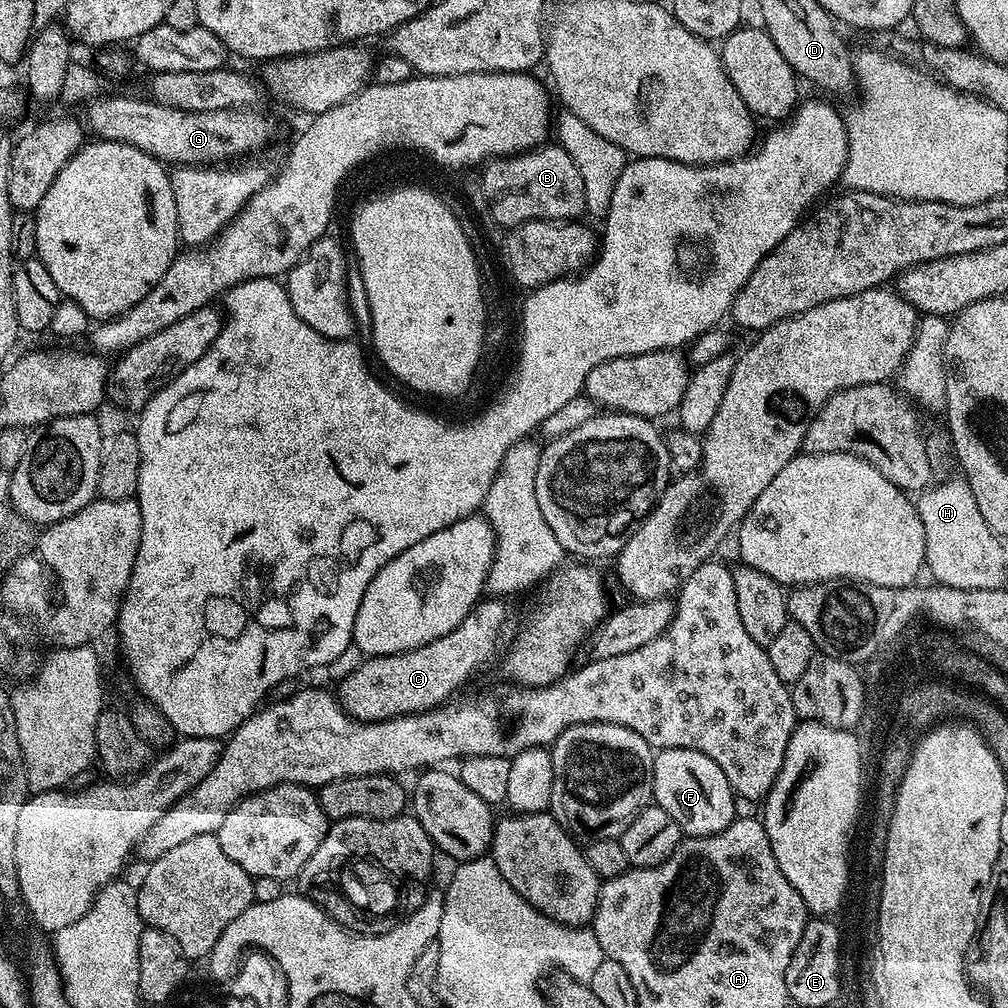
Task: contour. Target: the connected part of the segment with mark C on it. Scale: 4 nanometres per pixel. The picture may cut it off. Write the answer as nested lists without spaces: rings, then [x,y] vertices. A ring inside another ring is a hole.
[[[500,598],[481,599],[480,603],[470,610],[470,614],[462,618],[460,625],[450,630],[450,634],[442,634],[442,638],[434,638],[434,642],[426,642],[426,646],[409,652],[367,657],[362,666],[354,670],[354,674],[346,674],[344,679],[339,681],[337,688],[340,689],[335,689],[334,695],[340,701],[342,710],[362,724],[377,724],[383,720],[393,720],[395,716],[413,716],[415,712],[429,712],[431,708],[439,708],[441,704],[449,703],[457,695],[455,692],[471,676],[478,675],[487,664],[495,662],[496,655],[498,660],[505,651],[513,635],[514,624],[512,628],[512,612],[504,604],[507,603]]]

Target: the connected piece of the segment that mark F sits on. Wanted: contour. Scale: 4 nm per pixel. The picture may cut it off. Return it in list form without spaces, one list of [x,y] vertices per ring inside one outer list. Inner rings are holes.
[[[662,748],[652,757],[652,798],[655,807],[666,810],[674,822],[678,822],[685,837],[709,836],[726,830],[737,819],[736,801],[726,774],[714,762],[698,750]]]

